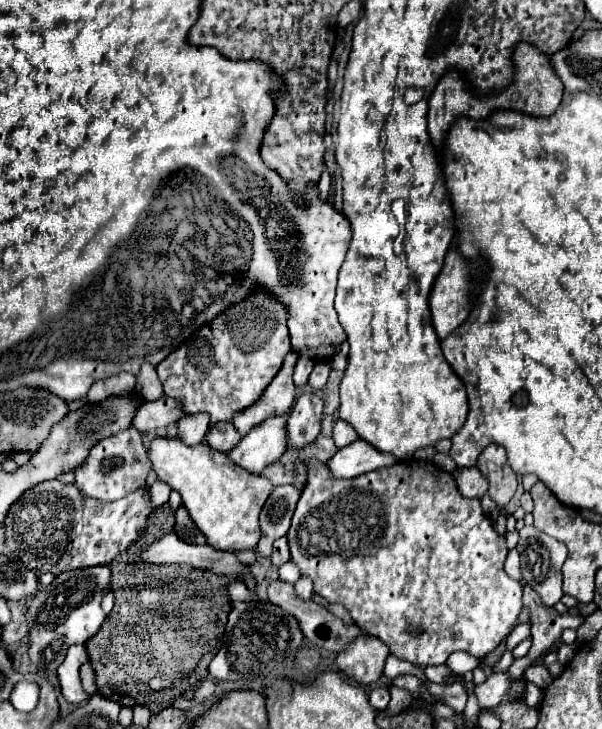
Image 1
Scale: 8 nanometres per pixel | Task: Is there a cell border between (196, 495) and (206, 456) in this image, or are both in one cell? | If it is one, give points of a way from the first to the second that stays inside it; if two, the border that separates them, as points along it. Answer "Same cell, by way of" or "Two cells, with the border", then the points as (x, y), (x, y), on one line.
Same cell, by way of (201, 476)

